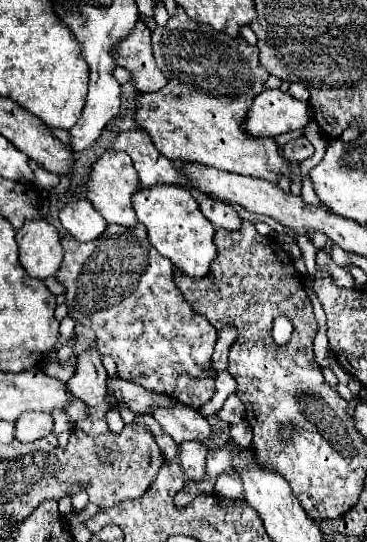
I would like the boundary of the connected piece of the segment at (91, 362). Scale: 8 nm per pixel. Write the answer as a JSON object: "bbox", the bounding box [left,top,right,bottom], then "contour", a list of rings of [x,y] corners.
{"bbox":[68,350,110,436],"contour":[[[88,350],[78,358],[78,372],[68,380],[70,392],[74,392],[74,396],[80,398],[90,410],[88,418],[76,424],[88,436],[108,432],[106,412],[110,406],[106,402],[106,380],[108,376],[96,350]]]}

